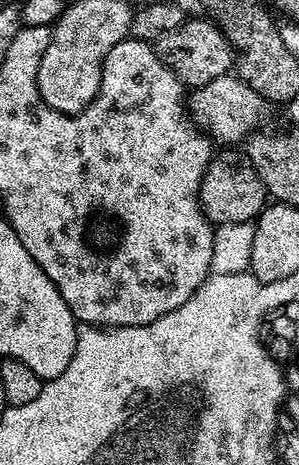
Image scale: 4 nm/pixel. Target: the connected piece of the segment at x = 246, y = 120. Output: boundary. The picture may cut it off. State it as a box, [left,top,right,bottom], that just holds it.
[187,74,271,146]

